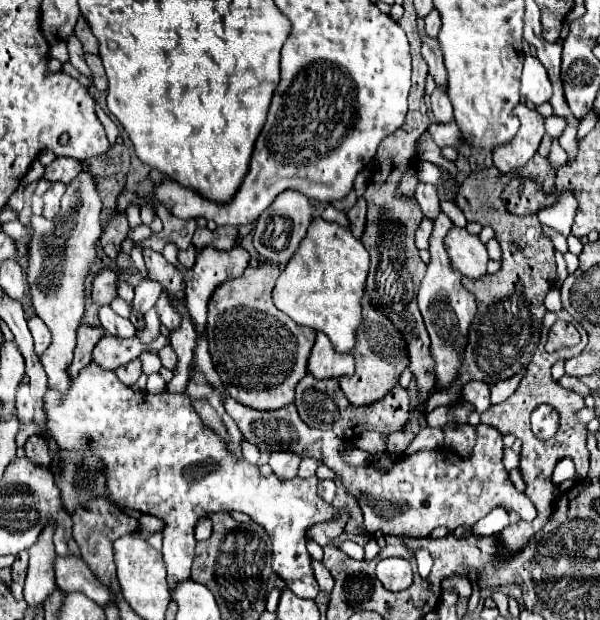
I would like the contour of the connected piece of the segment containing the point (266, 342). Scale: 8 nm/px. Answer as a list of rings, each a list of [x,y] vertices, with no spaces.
[[[262,265],[256,269],[246,267],[246,271],[240,277],[218,285],[208,305],[206,331],[208,331],[208,347],[214,361],[214,369],[220,375],[220,381],[232,399],[260,411],[274,411],[294,401],[294,389],[298,381],[306,375],[306,361],[310,357],[310,351],[316,339],[314,329],[294,323],[274,305],[272,289],[278,277],[280,277],[278,267],[274,269],[270,265]]]

